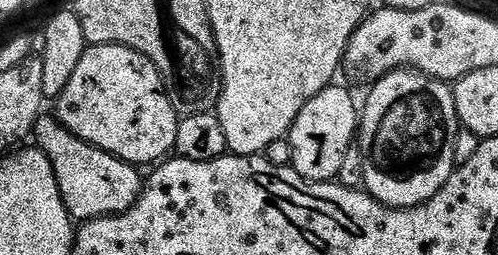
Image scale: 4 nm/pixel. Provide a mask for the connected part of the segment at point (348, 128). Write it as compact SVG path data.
M331 85L316 93L316 97L312 97L312 101L308 101L304 109L300 109L300 117L296 117L288 136L292 145L294 170L305 179L317 183L337 180L340 165L344 165L344 157L348 157L348 153L355 146L356 136L360 131L359 104L354 104L348 88L338 86Z

